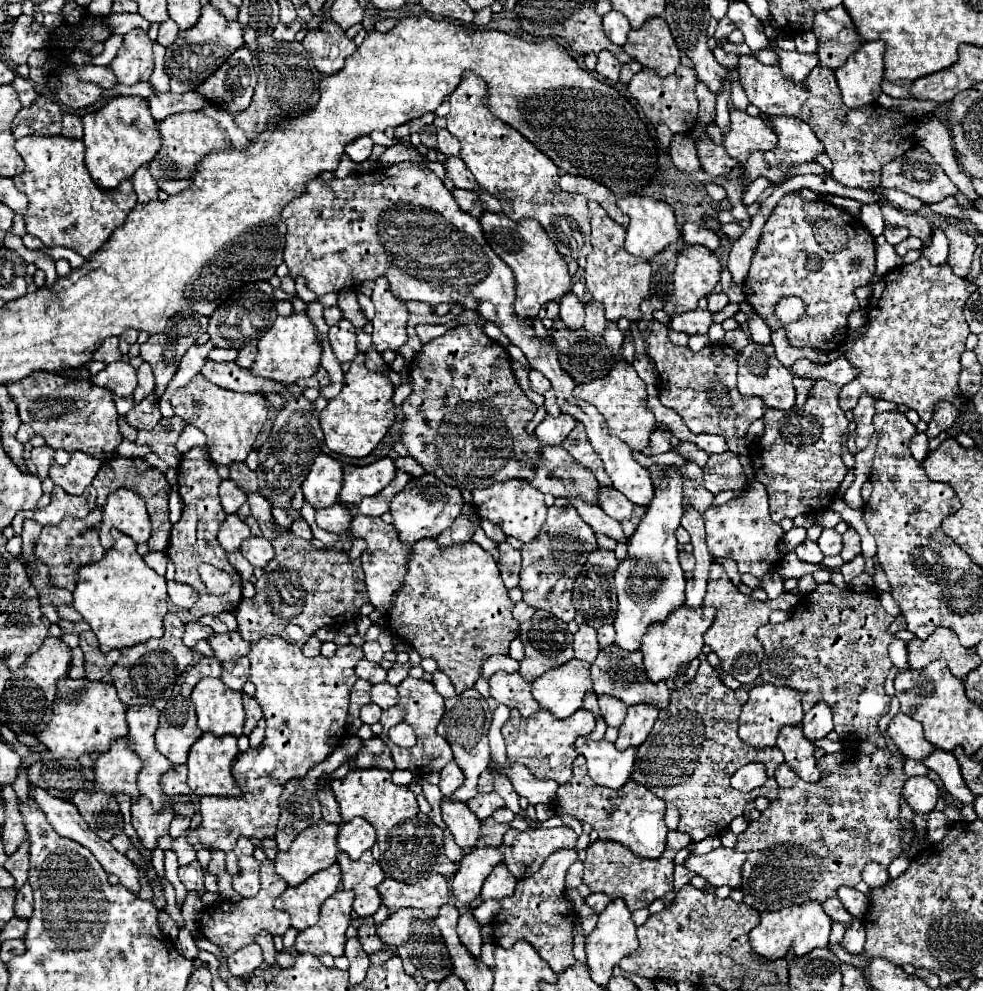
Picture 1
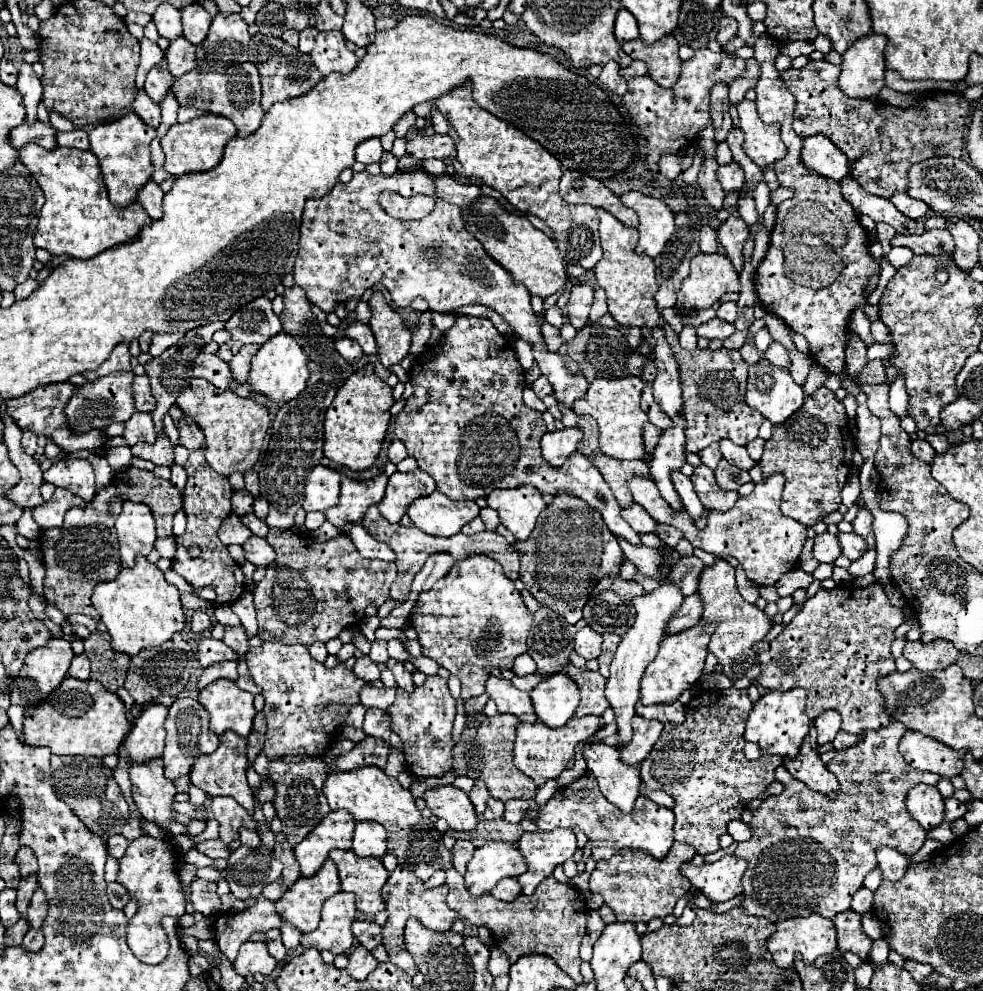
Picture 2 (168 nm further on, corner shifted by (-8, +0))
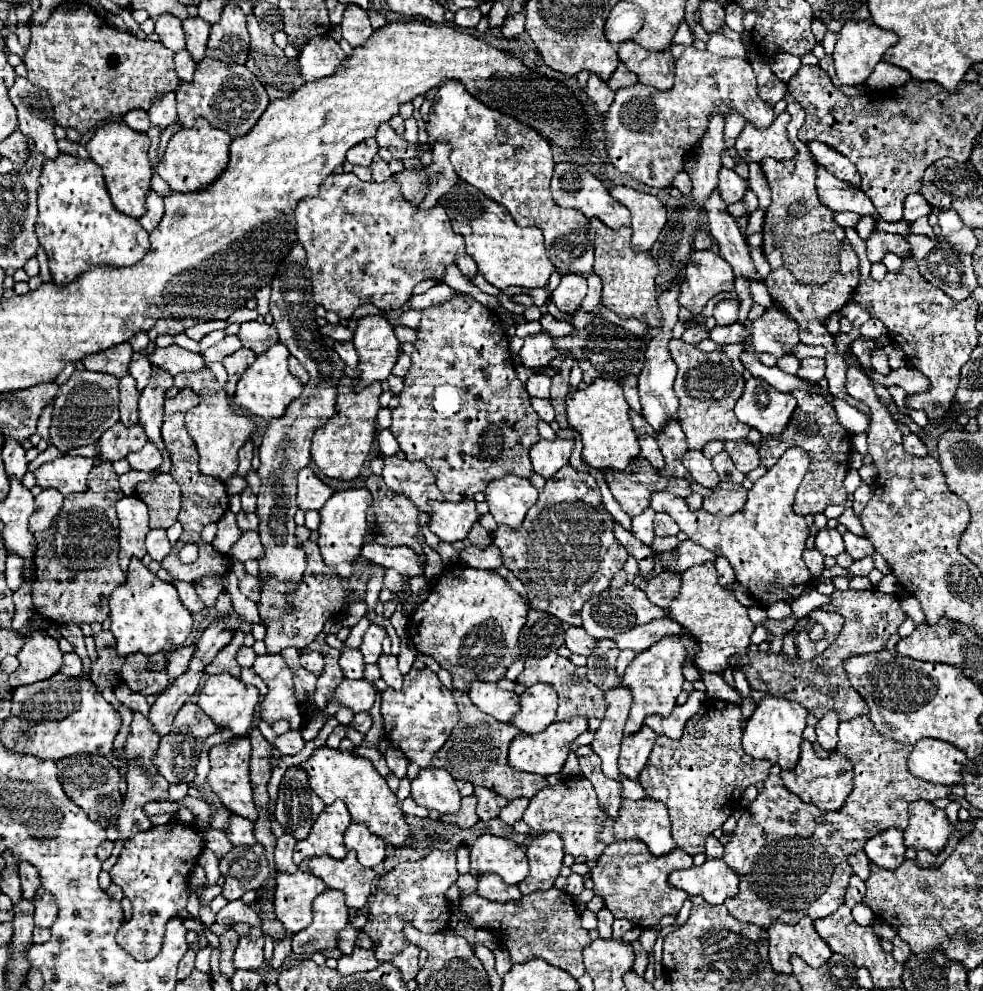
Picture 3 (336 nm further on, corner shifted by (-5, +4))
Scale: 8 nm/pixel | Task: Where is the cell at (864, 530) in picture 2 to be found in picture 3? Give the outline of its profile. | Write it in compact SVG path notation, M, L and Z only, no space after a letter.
M862 483L862 485L856 489L856 493L854 493L854 505L852 505L852 509L854 509L856 517L862 515L866 503L870 501L870 497L872 497L872 489L870 489L866 483Z

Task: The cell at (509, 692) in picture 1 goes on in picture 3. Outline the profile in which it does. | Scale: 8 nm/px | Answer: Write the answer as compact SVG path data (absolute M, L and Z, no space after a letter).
M476 681L470 689L470 699L480 711L504 723L520 711L520 697L514 691L504 691L490 681Z

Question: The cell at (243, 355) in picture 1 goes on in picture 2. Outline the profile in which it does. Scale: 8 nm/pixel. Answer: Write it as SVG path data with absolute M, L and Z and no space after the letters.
M243 345L239 349L239 353L229 361L229 369L231 369L231 375L233 379L243 385L247 381L247 373L249 373L249 367L251 367L251 357L259 351L257 345Z

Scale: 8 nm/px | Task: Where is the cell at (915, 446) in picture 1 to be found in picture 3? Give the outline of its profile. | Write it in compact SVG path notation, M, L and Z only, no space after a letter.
M908 435L908 437L904 437L904 449L906 449L906 453L910 453L910 455L914 455L914 457L924 457L924 455L928 455L928 449L926 449L926 445L920 441L920 437L916 437L916 435Z

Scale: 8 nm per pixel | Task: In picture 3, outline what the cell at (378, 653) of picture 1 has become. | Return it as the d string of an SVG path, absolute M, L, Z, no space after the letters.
M370 625L364 639L362 639L362 645L360 645L360 651L364 655L364 661L366 663L376 663L378 657L382 655L382 641L386 637L386 629L380 627L380 625Z

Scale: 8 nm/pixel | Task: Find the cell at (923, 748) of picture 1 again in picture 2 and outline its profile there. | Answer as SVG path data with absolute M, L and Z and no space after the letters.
M907 731L899 743L899 751L911 767L919 771L937 773L941 777L955 777L963 771L963 751L955 751L917 731Z

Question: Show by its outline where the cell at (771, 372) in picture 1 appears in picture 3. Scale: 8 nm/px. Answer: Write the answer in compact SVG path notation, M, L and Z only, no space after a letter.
M750 377L746 381L742 397L736 403L736 417L746 425L756 427L762 435L780 435L786 429L794 407L796 407L796 399L790 393L780 393L774 387L770 387L766 381L758 377Z

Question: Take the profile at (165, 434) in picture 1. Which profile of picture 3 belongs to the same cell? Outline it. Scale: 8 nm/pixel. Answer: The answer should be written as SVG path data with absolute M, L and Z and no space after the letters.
M146 443L140 451L136 453L128 453L128 463L132 469L138 469L138 471L154 471L162 465L162 453L158 451L156 445L152 443Z

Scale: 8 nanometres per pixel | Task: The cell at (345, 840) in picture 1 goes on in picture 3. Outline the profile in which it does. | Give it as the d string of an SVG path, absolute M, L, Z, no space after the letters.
M350 823L344 833L344 843L348 849L356 851L364 867L376 867L386 857L386 843L376 837L366 823Z

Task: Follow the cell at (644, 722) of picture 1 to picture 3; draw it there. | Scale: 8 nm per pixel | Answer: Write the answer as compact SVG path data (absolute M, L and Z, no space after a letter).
M646 725L640 731L626 735L622 739L622 751L618 757L618 765L624 777L630 777L630 779L638 777L638 773L644 769L648 761L654 739L656 739L656 733Z

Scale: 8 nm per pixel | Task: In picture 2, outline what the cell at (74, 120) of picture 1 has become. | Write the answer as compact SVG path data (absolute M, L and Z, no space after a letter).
M75 129L71 133L57 133L59 147L75 147L75 149L89 149L89 139L83 129Z

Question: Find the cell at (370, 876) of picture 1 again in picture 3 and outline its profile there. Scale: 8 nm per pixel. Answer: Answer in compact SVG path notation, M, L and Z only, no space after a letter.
M348 851L344 859L332 859L328 855L312 857L310 869L326 883L326 887L344 891L346 905L356 911L366 907L368 897L372 895L372 885L378 879L374 869L360 865L354 851Z

